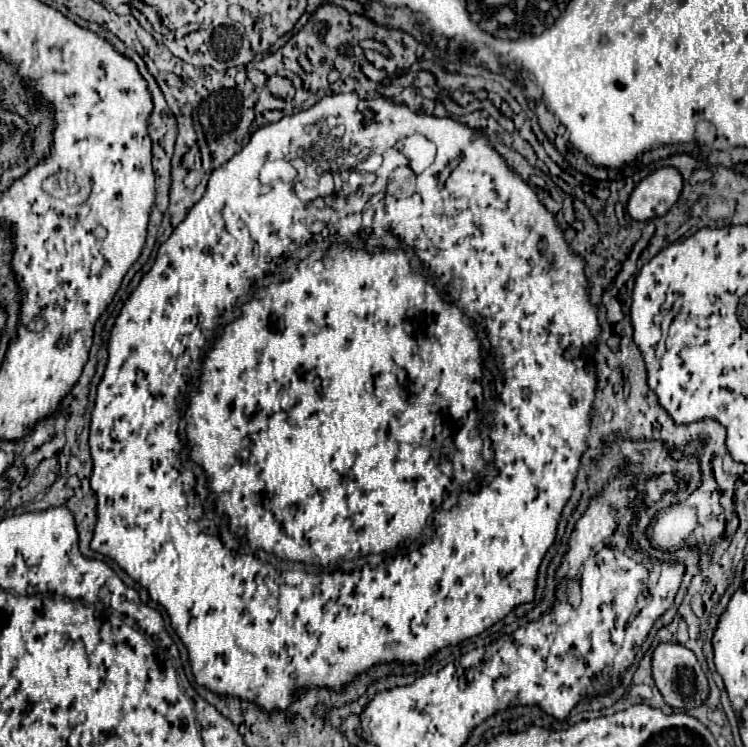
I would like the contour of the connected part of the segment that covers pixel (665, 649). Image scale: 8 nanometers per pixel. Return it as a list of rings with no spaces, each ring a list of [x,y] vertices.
[[[660,642],[652,654],[652,678],[672,708],[696,708],[708,698],[708,680],[696,656],[682,644]]]

